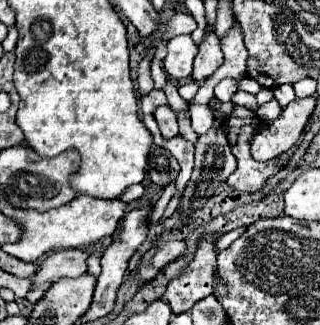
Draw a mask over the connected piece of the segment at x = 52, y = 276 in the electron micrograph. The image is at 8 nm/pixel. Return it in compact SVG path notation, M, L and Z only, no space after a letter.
M63 250L63 252L53 252L49 254L41 266L39 272L35 274L35 284L33 288L37 288L39 284L47 282L47 280L59 280L63 276L81 276L87 272L87 258L89 254L83 250Z

